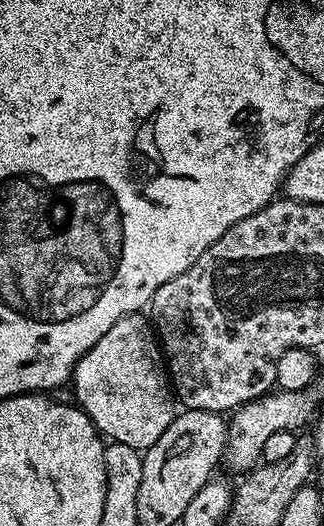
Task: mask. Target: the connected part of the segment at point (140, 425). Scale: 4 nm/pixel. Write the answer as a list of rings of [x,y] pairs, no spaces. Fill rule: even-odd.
[[[142,312],[130,313],[117,319],[117,323],[113,323],[113,327],[109,327],[109,331],[105,331],[105,335],[101,335],[101,339],[97,339],[89,351],[85,351],[85,355],[75,365],[74,385],[74,400],[78,408],[87,414],[87,418],[108,442],[125,443],[125,447],[147,450],[153,443],[157,443],[157,439],[161,439],[161,435],[165,435],[165,427],[169,427],[177,415],[177,401],[173,396],[173,386],[159,338],[150,320]]]

